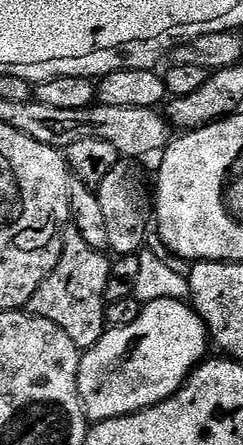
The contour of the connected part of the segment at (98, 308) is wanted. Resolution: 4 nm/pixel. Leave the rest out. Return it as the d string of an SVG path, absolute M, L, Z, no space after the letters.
M74 226L65 228L62 237L64 249L58 258L58 266L38 286L34 298L30 298L27 311L41 316L66 332L81 350L92 348L106 331L106 286L112 277L113 261L103 252L94 250L82 239Z

